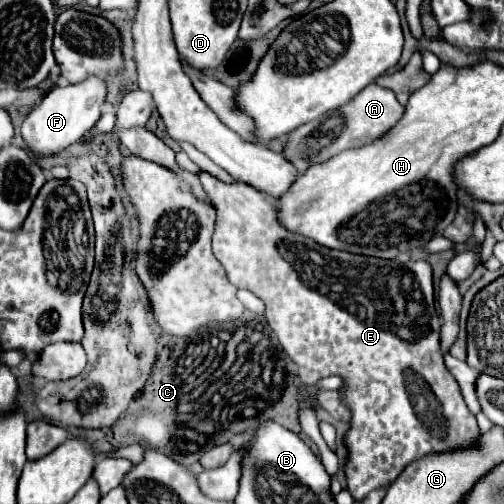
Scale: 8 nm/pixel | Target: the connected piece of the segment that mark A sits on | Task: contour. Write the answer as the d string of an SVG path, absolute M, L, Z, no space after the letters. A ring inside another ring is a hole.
M368 84L360 94L356 94L356 98L346 102L342 108L332 110L290 132L284 156L302 174L304 170L308 170L310 164L324 162L348 148L358 148L372 142L374 138L380 138L380 134L390 130L402 118L402 114L404 114L404 106L396 100L392 90L382 88L378 84ZM306 158L308 158L308 166L306 166Z

